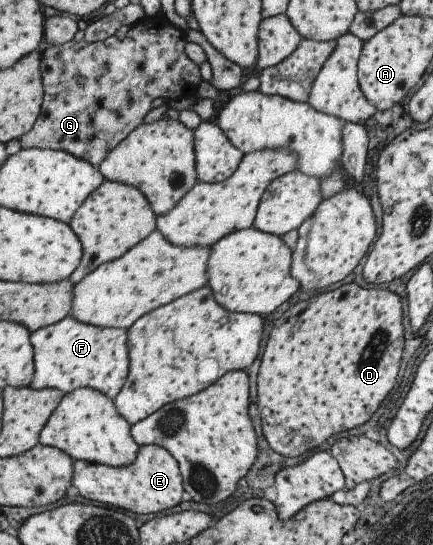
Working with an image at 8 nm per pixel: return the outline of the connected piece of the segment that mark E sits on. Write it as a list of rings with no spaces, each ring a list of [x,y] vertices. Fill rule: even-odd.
[[[155,444],[140,446],[136,460],[126,468],[75,461],[72,486],[90,501],[137,514],[162,513],[176,507],[186,498],[183,478],[176,459],[166,449]]]

